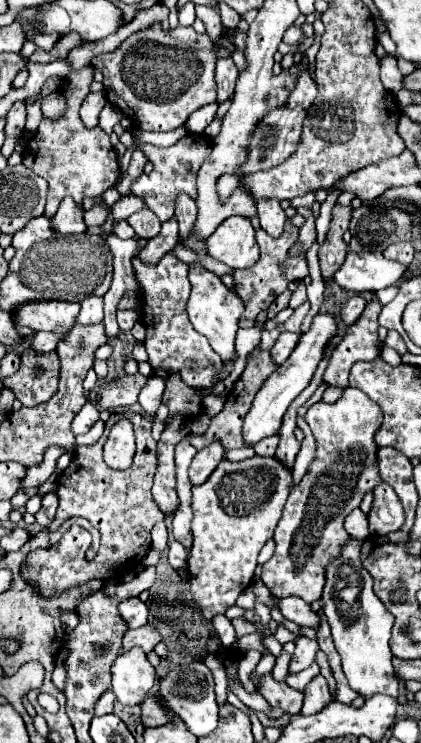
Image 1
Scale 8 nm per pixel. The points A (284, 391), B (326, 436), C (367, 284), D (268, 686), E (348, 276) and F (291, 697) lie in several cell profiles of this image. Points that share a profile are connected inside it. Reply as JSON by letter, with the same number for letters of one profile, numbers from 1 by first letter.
{"A":1,"B":2,"C":3,"D":4,"E":3,"F":4}

